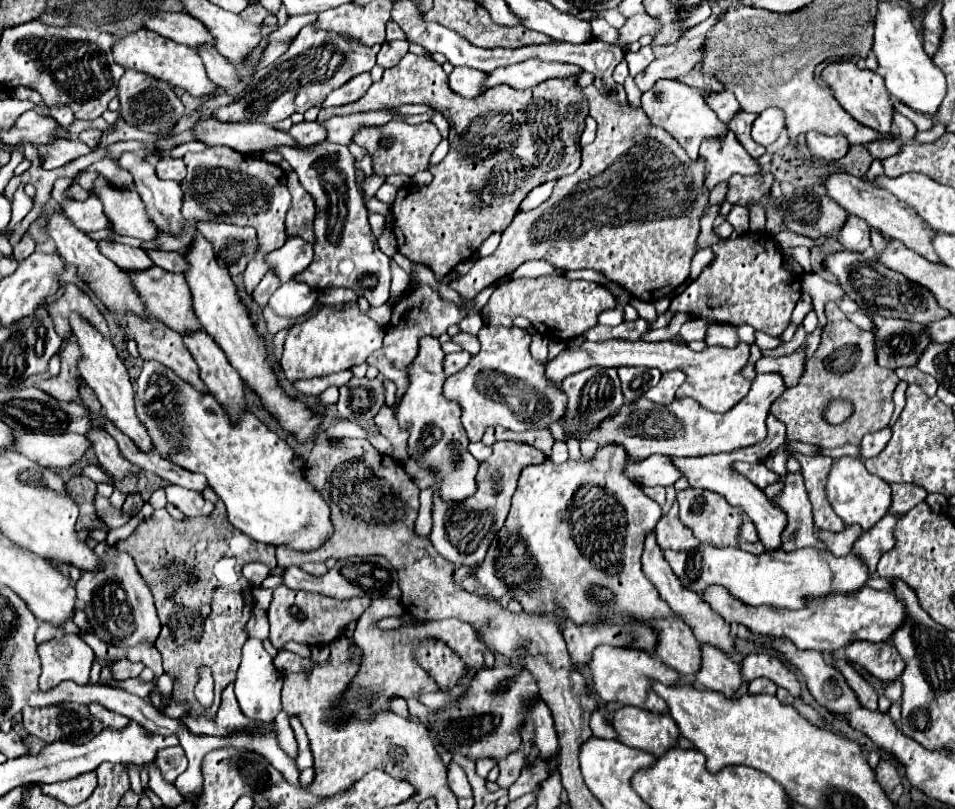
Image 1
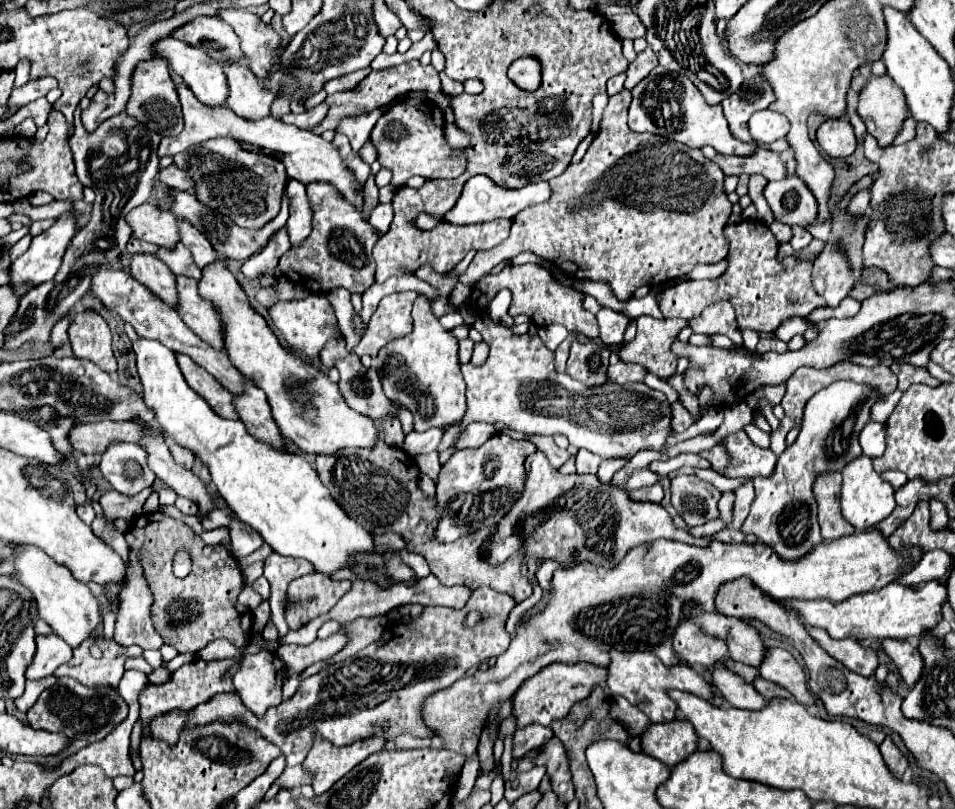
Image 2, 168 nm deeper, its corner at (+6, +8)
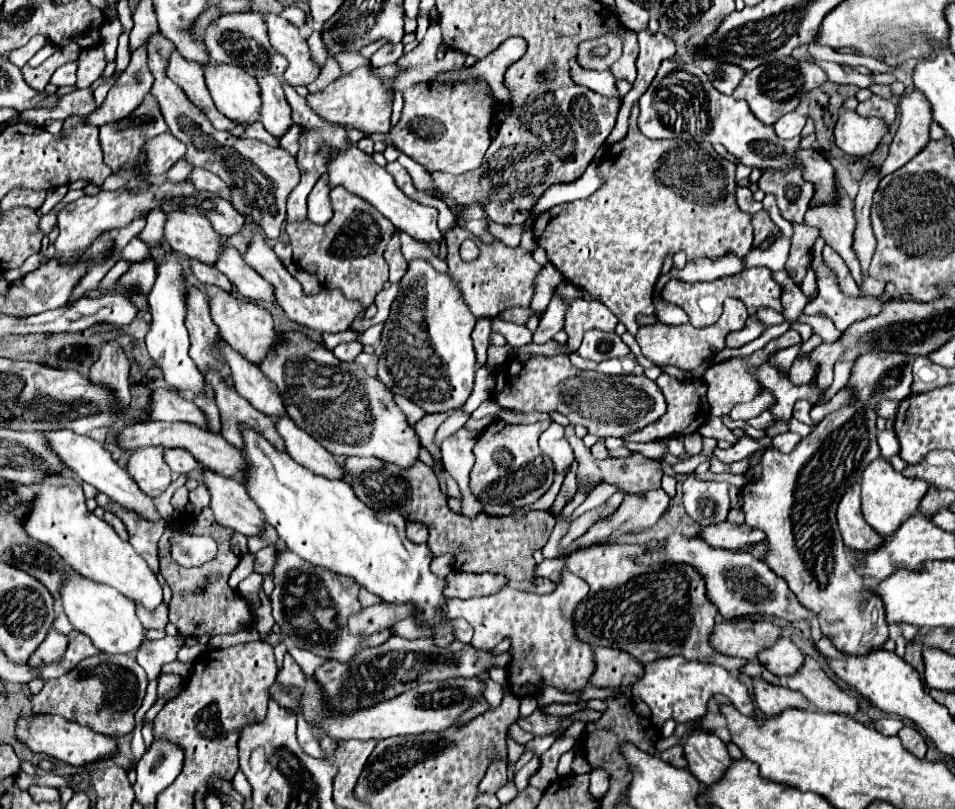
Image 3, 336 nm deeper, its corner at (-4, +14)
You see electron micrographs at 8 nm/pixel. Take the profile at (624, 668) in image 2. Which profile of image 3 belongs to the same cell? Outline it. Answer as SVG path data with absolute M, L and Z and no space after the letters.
M682 656L662 658L652 664L646 664L644 676L632 686L632 696L642 698L652 710L652 722L662 728L662 724L672 718L676 722L694 722L706 716L708 700L716 694L724 694L732 706L736 706L746 716L758 716L752 696L748 688L738 680L738 676L730 674L720 666L712 666L708 662L694 662Z

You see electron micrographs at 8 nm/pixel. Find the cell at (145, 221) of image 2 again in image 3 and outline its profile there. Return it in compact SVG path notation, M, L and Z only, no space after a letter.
M180 210L170 212L164 230L166 242L172 250L210 266L214 266L216 258L220 258L220 246L224 246L224 240L218 232L214 232L212 224L204 216Z

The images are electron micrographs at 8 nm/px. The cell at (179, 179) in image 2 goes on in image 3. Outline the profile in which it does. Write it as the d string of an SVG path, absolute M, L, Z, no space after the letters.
M196 168L196 170L192 170L190 180L192 180L192 184L194 184L198 190L206 190L206 192L212 192L212 194L224 198L224 200L230 200L230 190L228 190L228 186L226 186L216 174L212 174L212 172L204 170L204 168Z

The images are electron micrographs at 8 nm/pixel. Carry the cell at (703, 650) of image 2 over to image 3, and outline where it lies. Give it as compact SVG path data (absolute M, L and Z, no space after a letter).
M738 618L714 628L710 644L726 654L744 660L758 660L758 652L776 644L784 636L784 630L772 622L754 622L750 618Z

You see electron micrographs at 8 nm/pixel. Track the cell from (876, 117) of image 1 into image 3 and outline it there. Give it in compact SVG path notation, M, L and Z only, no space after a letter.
M918 90L904 94L900 98L900 108L900 128L890 144L888 158L880 166L882 176L910 162L910 158L914 158L918 150L924 150L924 146L930 142L930 124L934 120L928 98L924 98L924 94L920 94Z

